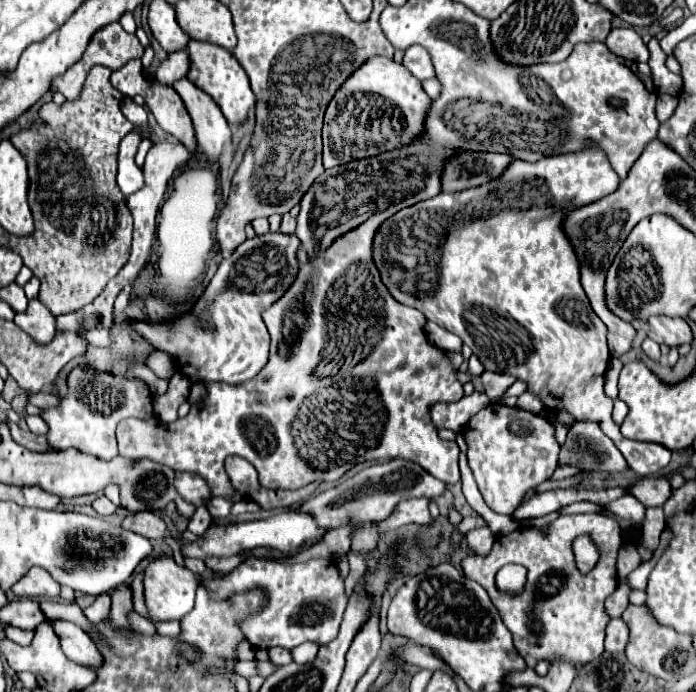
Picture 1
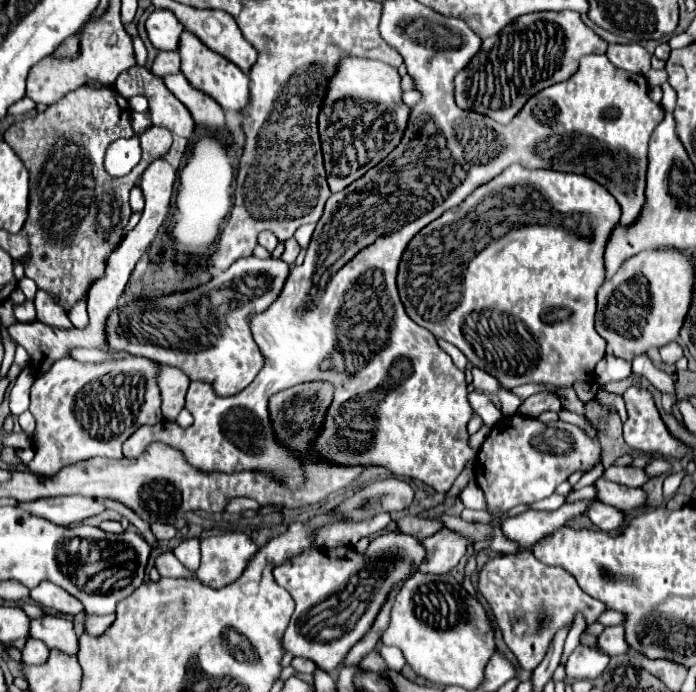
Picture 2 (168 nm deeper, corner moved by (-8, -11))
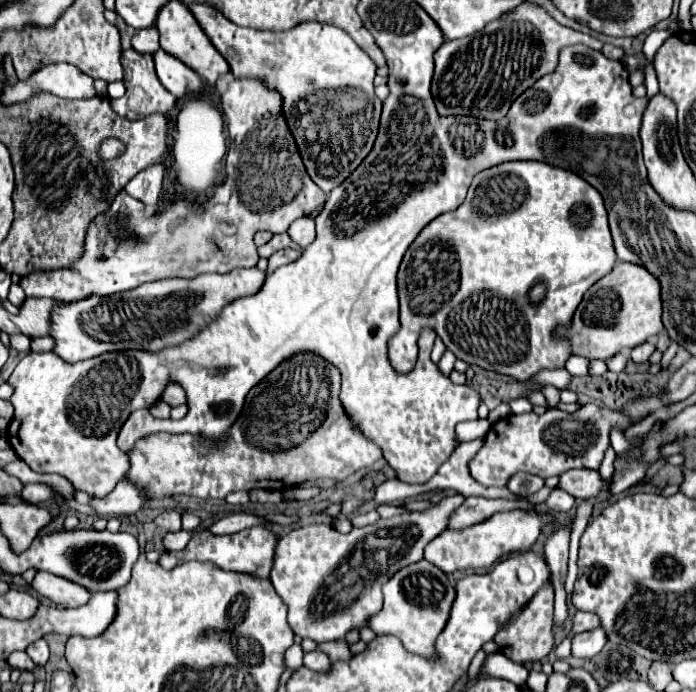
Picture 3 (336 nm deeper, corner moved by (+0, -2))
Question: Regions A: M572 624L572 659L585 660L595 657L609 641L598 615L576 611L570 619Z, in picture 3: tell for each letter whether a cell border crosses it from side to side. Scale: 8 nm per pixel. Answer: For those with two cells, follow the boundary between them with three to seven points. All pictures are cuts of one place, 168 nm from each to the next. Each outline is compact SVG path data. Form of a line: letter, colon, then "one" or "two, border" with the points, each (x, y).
A: two, border (600, 626), (598, 625), (589, 630), (573, 634)

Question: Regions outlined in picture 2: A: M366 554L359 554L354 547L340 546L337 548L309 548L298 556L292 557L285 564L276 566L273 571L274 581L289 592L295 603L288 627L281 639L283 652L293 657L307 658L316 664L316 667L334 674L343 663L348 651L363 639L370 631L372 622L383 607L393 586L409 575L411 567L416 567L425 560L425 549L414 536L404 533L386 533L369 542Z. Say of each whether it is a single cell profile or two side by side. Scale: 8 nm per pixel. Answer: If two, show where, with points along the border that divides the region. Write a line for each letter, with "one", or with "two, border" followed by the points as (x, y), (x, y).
A: one

